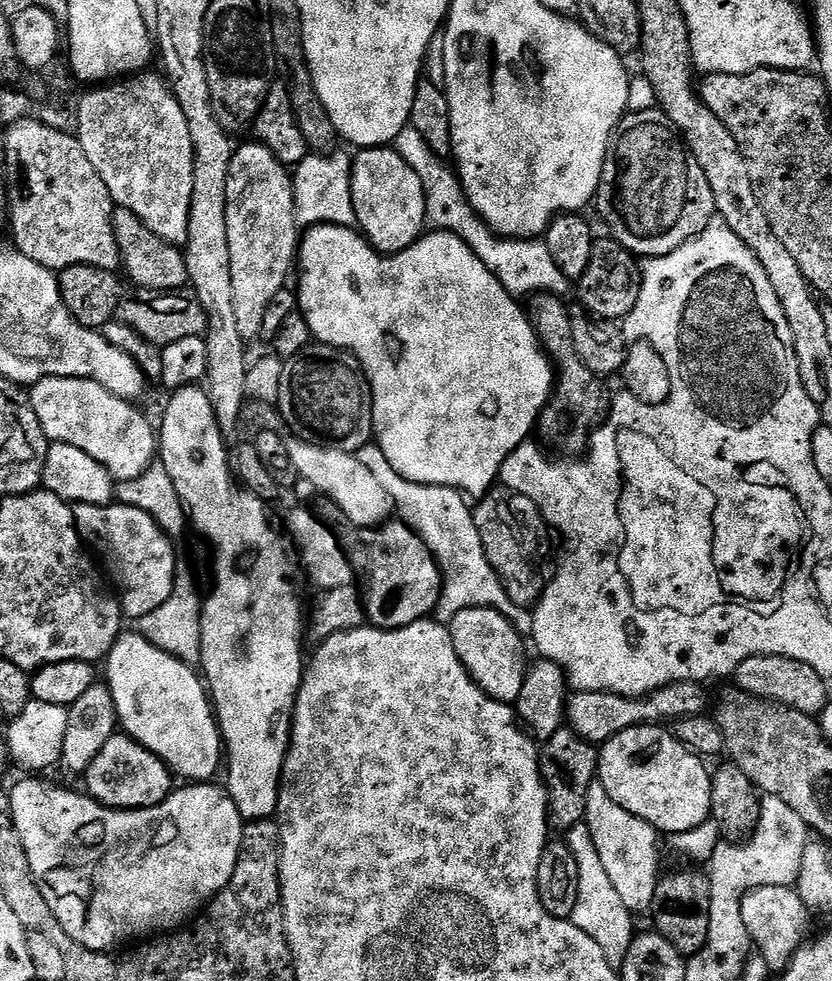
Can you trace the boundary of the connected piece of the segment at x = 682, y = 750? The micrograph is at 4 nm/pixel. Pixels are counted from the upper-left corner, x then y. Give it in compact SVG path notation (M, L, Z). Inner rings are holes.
M640 724L614 734L599 749L598 781L623 810L644 820L660 834L694 830L712 814L712 778L705 761L664 726Z

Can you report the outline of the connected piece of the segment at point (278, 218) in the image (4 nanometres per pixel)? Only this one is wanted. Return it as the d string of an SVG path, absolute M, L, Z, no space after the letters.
M251 142L235 149L230 162L230 178L226 182L226 238L229 238L231 278L234 289L234 314L237 327L246 342L259 339L266 310L279 292L294 266L299 247L298 221L295 208L293 177L289 169L265 144Z

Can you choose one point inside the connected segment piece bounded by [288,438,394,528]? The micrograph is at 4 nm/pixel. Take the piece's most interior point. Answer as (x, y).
(359, 497)

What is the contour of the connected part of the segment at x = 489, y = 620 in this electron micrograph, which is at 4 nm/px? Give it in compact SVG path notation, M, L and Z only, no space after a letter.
M484 607L462 610L449 627L455 652L473 680L492 700L514 704L522 692L528 669L525 639L501 613Z

